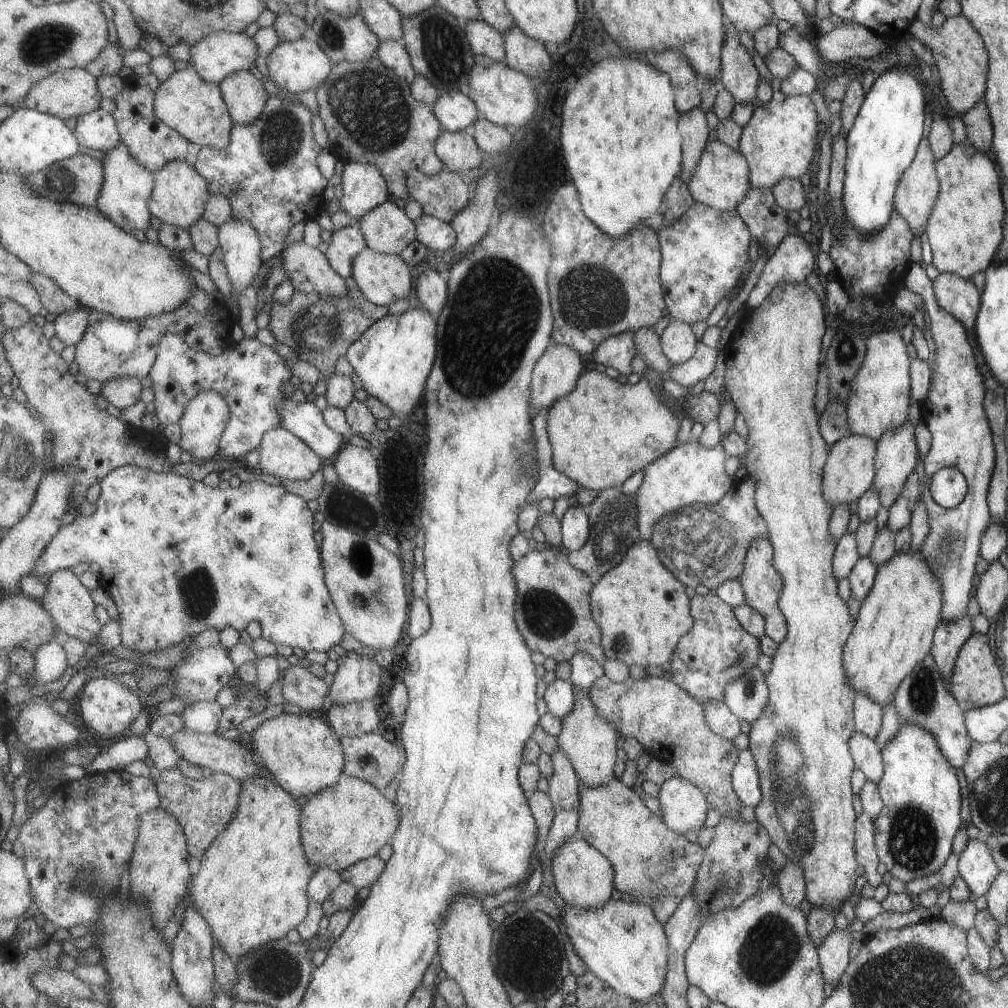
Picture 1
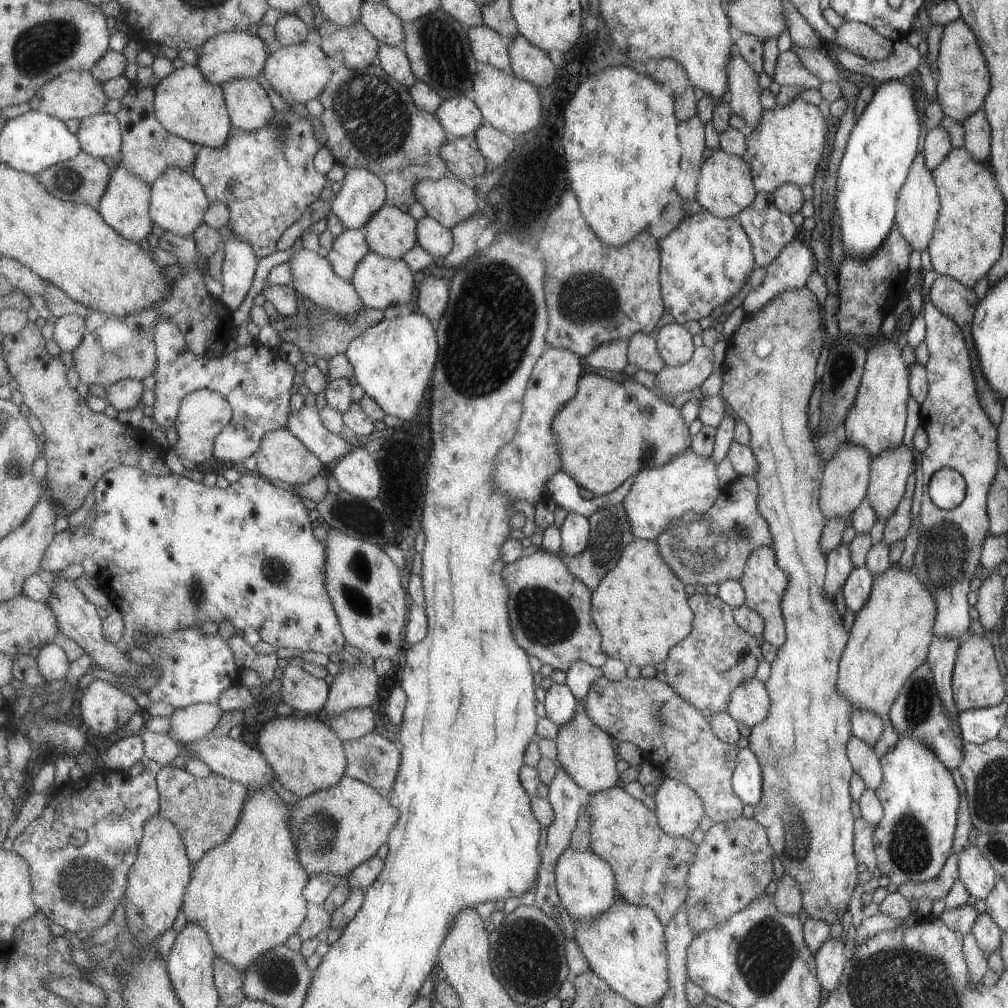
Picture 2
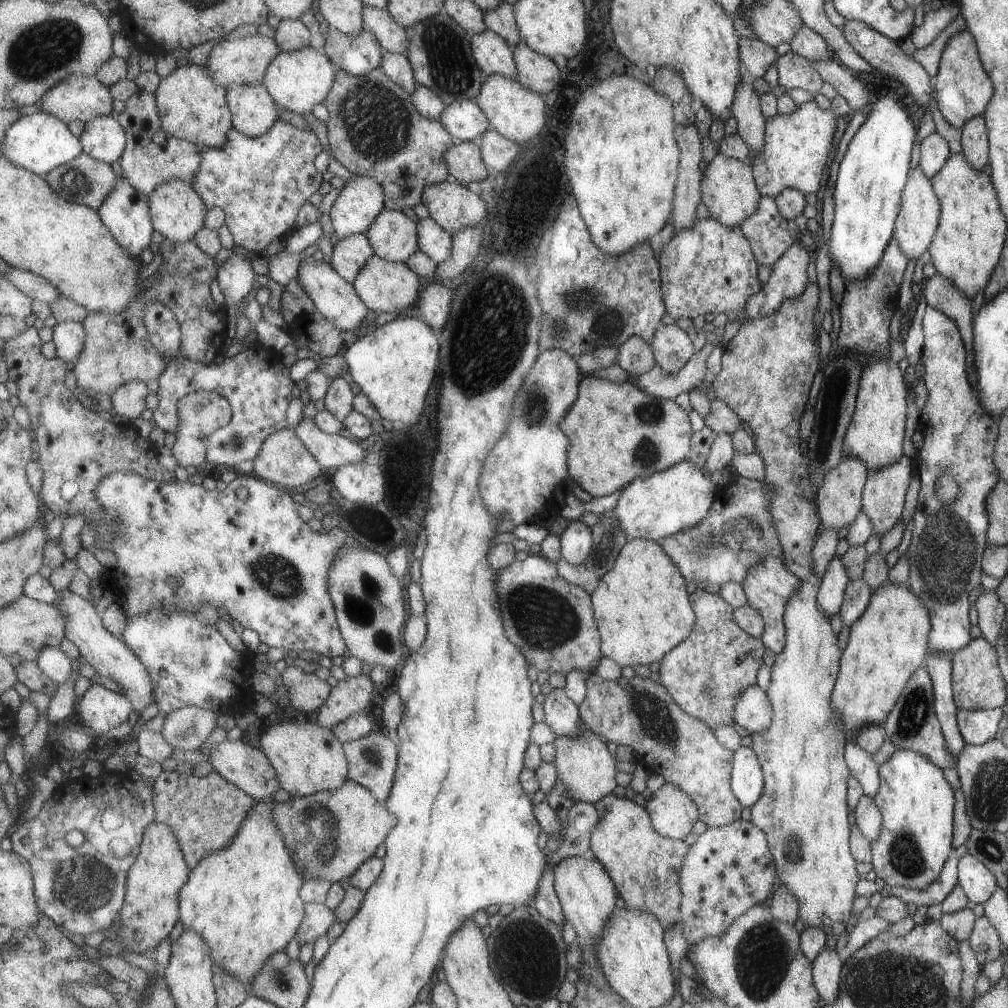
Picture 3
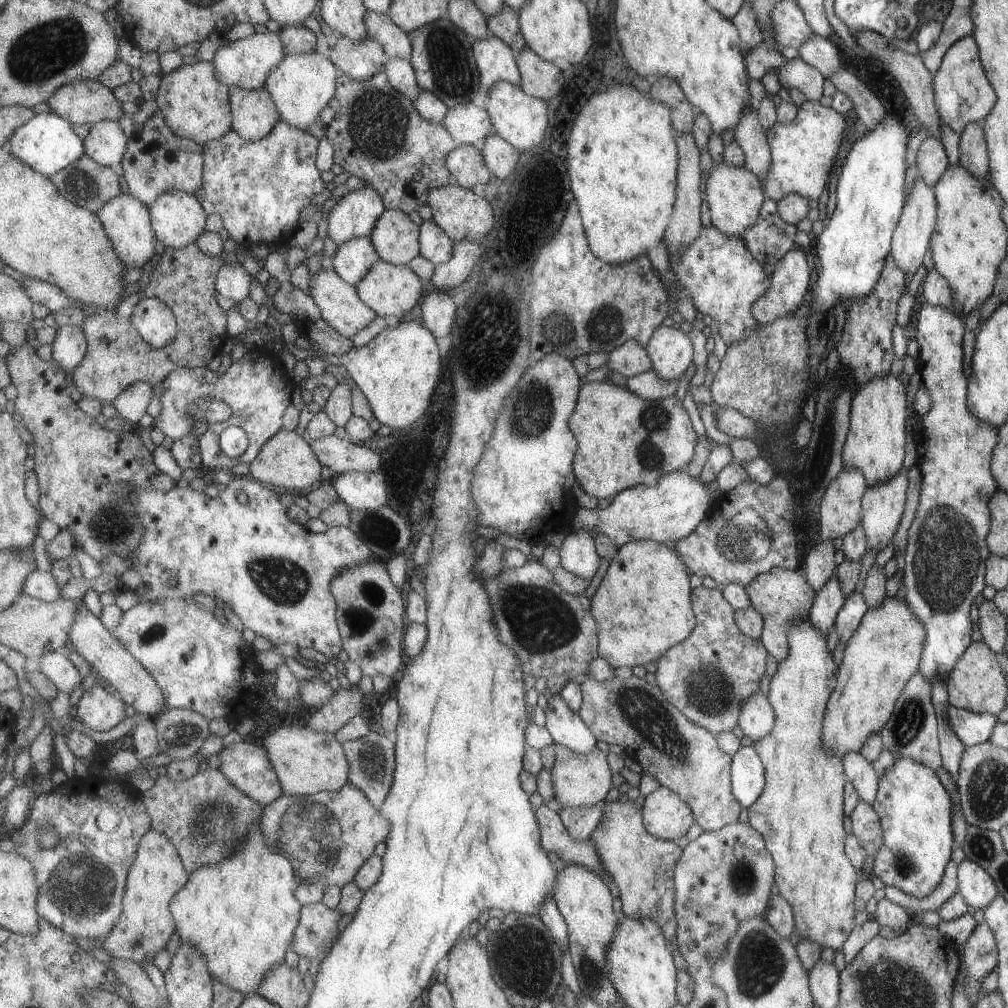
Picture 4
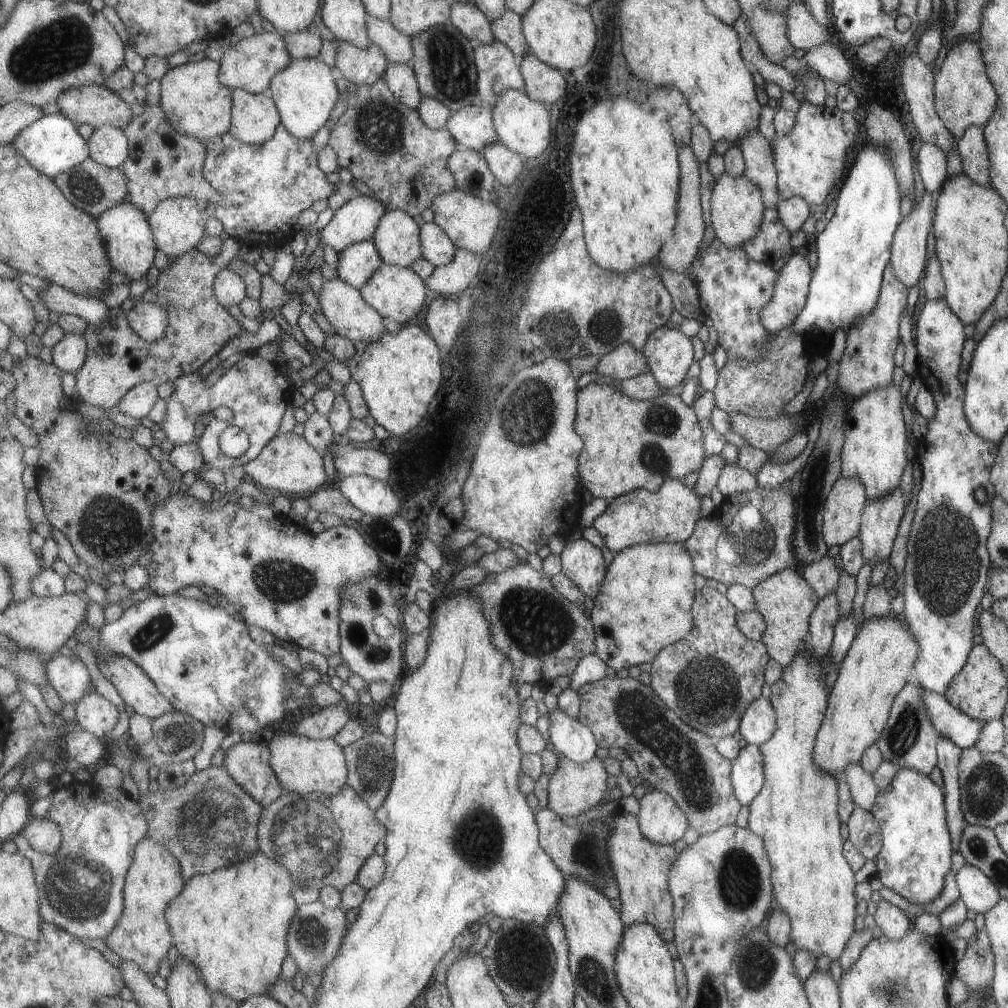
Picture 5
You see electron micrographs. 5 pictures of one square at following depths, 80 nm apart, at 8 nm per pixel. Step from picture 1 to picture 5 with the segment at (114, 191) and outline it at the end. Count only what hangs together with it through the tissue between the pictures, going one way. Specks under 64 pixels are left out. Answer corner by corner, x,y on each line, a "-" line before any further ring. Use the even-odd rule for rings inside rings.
129,201
108,208
99,218
100,232
105,240
112,267
125,274
127,284
143,278
155,262
158,244
151,226
150,217
143,209

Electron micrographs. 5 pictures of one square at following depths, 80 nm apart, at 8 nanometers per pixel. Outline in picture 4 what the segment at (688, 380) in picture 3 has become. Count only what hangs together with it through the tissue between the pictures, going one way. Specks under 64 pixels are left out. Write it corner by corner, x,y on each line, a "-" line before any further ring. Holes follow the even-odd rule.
648,368
646,371
626,379
625,387
640,397
655,400
674,396
679,379
677,377
670,381
664,381
656,375
652,368

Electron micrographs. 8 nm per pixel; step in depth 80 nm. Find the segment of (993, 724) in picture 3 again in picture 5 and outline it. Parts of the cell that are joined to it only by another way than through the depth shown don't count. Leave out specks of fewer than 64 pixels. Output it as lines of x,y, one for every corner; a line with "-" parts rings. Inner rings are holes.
924,690
922,703
931,724
942,737
954,742
960,749
974,746
985,721
966,715
956,709
944,695
931,691

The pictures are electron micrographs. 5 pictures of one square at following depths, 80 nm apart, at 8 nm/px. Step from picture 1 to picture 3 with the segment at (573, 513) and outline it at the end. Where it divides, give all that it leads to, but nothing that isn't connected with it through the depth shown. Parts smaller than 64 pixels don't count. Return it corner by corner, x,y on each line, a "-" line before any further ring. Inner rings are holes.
581,519
566,521
560,531
560,558
570,565
581,564
589,556
591,533

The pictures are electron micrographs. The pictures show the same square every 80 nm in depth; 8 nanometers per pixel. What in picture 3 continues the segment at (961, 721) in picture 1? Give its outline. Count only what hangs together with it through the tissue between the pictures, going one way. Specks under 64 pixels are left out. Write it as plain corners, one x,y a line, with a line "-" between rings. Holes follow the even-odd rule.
925,665
918,668
913,675
907,679
902,694
897,702
891,707
886,719
882,722
887,739
891,740
896,748
911,749
924,757
940,769
955,767
957,760
951,756
950,750
946,748
945,737
942,735
941,722
937,722
934,711
933,681

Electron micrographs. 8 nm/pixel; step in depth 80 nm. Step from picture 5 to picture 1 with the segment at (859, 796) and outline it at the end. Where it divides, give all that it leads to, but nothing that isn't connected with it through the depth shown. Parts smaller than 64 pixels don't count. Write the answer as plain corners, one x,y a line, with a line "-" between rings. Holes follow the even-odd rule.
854,732
850,737
849,750
853,754
854,765
863,772
865,779
877,784
882,776
882,760
874,740

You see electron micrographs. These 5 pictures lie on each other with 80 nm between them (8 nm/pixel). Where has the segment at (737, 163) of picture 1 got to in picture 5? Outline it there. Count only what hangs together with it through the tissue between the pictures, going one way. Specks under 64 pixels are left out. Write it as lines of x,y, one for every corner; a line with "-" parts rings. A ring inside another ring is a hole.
723,172
714,180
710,194
709,224
714,236
727,248
741,247
746,240
754,238
761,227
764,212
761,189
745,175
732,177

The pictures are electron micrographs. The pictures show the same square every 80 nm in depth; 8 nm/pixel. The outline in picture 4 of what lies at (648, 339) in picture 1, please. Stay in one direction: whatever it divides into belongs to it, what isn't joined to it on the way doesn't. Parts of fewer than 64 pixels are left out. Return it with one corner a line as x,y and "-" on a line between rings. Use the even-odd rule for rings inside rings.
627,339
621,346
614,348
607,357
603,367
609,369
609,377
617,376
625,378
638,375
648,368
652,368
652,362
647,356
645,347
637,344
636,340

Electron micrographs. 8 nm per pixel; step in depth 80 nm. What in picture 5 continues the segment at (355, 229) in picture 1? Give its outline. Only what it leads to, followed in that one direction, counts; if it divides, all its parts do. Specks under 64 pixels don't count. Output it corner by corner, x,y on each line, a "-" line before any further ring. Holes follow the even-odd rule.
373,240
352,244
338,255
338,276
358,289
365,287
385,262

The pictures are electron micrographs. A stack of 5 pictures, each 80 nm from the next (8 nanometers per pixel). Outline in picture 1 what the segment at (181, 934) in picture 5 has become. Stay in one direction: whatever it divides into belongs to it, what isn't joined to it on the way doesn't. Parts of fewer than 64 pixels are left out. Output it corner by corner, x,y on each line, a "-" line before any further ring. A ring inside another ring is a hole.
263,776
246,780
242,783
242,787
242,795
240,796
238,811
234,819
228,824
226,830
214,840
214,843
207,849
206,854
202,856
200,869
191,879
189,890
191,904
210,924
217,945
221,945
235,960
242,959
243,955
248,955
249,951
254,951
254,948
261,947
262,944
282,939
289,930
298,928
310,911
311,900
308,895
308,888
311,879
314,878
314,874
319,870
307,858
304,844
302,843
302,808
299,806
297,799
277,781
272,780
272,778
263,778

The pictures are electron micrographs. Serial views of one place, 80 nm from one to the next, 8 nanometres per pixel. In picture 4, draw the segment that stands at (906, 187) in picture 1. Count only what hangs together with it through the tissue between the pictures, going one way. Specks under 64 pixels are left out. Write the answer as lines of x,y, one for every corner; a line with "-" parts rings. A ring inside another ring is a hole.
917,176
906,196
906,203
902,206
902,212
898,216
894,236
891,239
890,255
894,258
896,265
907,274
912,272
913,275
915,273
921,265
927,246
930,245
929,236
933,232
933,226
936,226
935,210
938,210
938,206
935,206
935,197
931,187

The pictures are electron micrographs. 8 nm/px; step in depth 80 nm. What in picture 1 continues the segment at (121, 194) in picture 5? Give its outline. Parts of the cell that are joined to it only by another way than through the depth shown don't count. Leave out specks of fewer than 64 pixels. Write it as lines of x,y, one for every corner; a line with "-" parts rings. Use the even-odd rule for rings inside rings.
77,153
75,156
55,163
42,171
30,174
27,178
30,188
38,195
49,200
97,207
103,183
106,182
106,172
103,160

